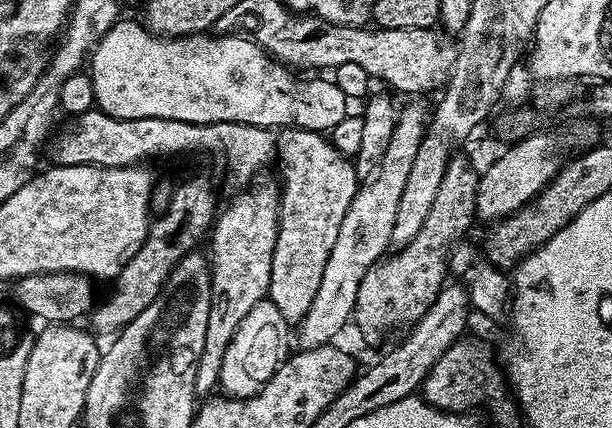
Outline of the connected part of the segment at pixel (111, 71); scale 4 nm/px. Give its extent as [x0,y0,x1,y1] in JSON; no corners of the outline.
[91,18,347,133]

